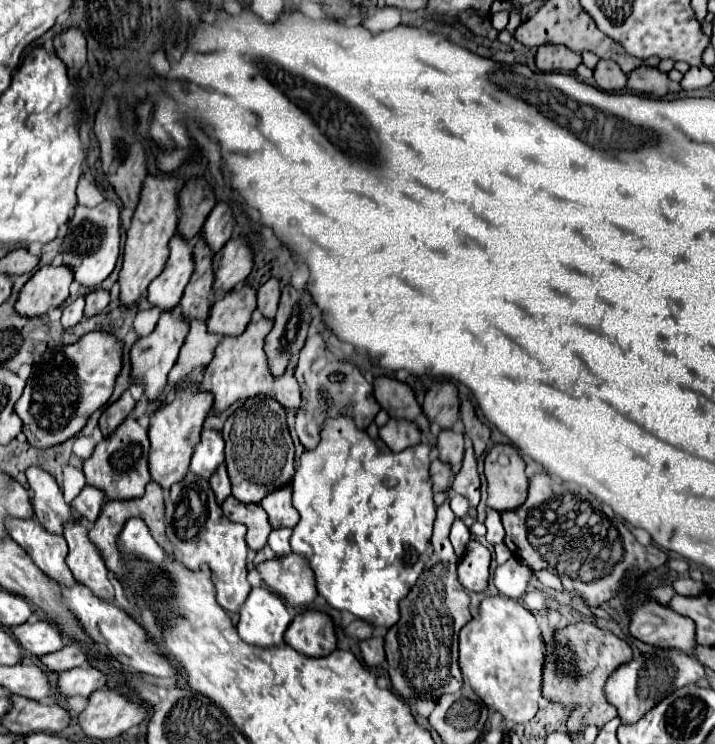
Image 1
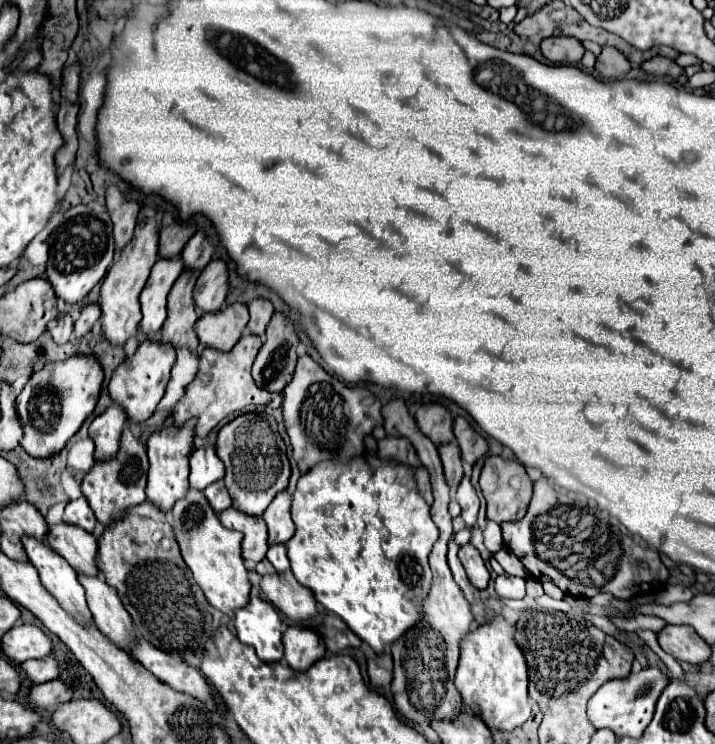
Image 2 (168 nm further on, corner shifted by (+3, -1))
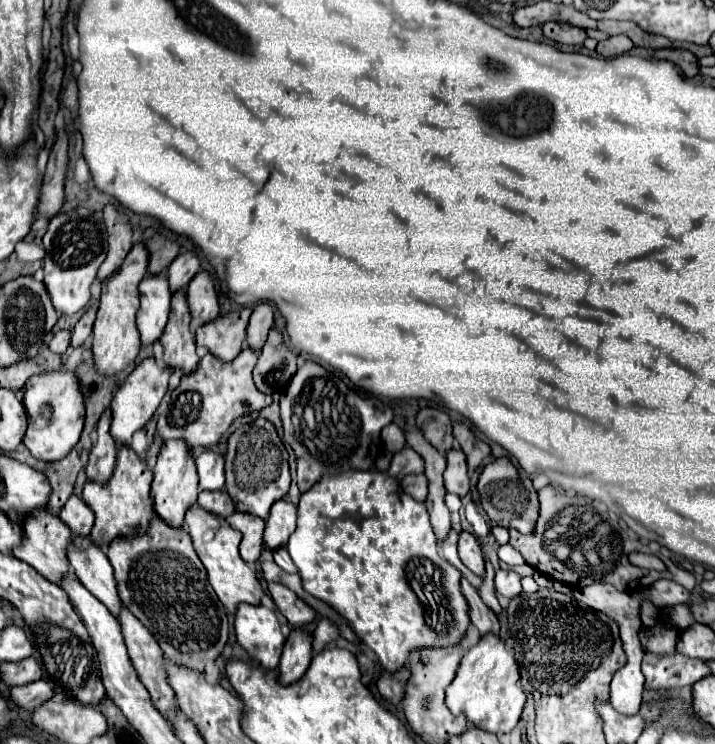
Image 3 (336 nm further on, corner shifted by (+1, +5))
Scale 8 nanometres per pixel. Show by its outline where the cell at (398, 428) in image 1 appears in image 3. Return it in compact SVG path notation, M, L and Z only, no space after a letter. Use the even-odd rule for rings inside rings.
M410 446L394 454L388 470L388 474L394 478L402 478L406 474L422 474L422 472L424 472L424 458L420 458L420 454Z

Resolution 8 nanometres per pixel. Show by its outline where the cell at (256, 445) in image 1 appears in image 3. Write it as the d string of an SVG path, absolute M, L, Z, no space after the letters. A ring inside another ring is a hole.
M256 418L252 424L240 426L228 438L226 452L226 492L236 504L238 512L252 514L258 518L268 518L270 506L282 500L290 488L290 470L288 470L288 452L278 438L274 426Z

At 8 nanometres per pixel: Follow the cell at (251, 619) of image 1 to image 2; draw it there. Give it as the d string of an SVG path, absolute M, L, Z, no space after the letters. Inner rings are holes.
M252 596L250 602L236 612L234 626L240 642L252 646L260 660L282 660L282 620L270 602Z

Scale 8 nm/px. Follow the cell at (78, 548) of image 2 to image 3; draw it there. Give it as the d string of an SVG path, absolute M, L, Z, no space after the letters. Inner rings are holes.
M80 536L74 538L74 546L70 548L70 564L74 568L74 574L82 582L82 586L94 594L118 620L122 610L122 600L116 590L116 580L112 576L112 566L108 564L108 558L104 552L94 544L82 544L84 540Z

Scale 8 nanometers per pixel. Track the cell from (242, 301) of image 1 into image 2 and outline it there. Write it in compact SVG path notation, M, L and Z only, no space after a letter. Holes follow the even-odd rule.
M244 302L226 304L222 310L204 314L196 322L196 334L202 344L228 352L240 340L242 330L248 322L248 306Z

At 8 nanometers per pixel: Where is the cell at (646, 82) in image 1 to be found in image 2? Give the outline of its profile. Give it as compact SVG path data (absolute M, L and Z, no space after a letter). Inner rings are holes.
M652 58L648 62L642 62L642 70L650 76L658 76L658 78L680 78L682 76L682 68L672 62L670 58Z

